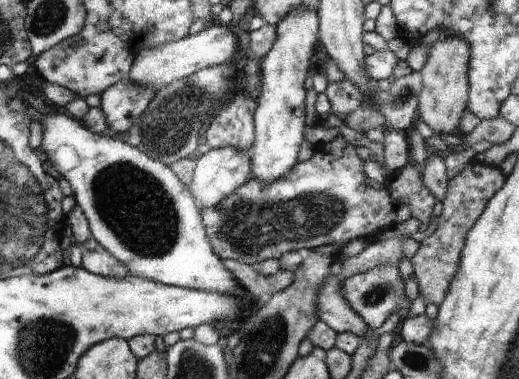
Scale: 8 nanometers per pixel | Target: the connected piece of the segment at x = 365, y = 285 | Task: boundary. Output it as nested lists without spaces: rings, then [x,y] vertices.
[[[376,267],[348,277],[341,284],[341,293],[350,306],[362,317],[368,327],[377,330],[384,321],[396,312],[402,320],[409,314],[411,302],[404,292],[398,268]]]

